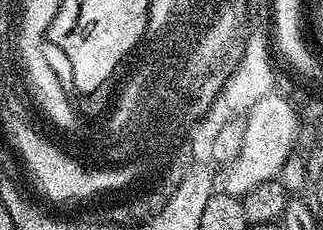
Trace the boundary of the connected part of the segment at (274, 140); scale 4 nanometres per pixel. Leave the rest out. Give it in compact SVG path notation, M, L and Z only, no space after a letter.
M273 94L262 98L262 102L254 102L254 106L246 114L245 139L237 158L234 158L225 167L217 171L215 185L219 191L228 196L242 198L261 182L275 179L286 160L293 155L289 149L296 140L293 137L292 112L287 113L289 103L287 95Z

